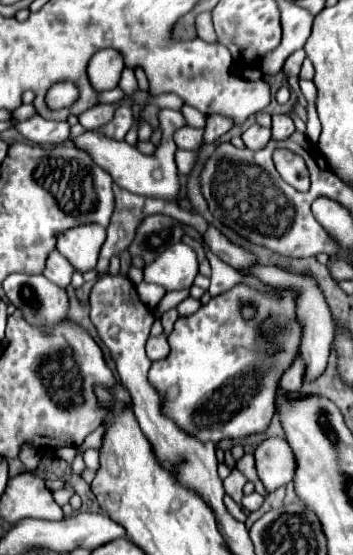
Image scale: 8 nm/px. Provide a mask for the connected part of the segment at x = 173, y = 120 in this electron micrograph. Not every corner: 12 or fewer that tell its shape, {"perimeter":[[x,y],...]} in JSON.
{"perimeter":[[161,109],[165,137],[152,155],[124,140],[85,131],[89,151],[119,187],[177,201],[173,131],[179,111]]}

